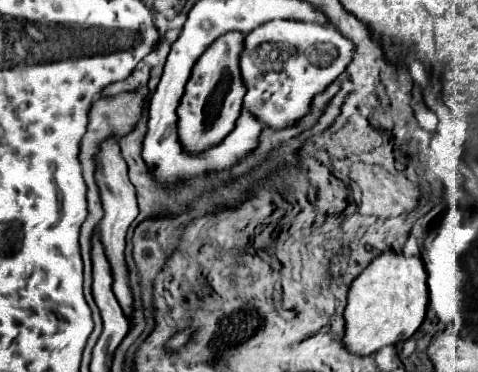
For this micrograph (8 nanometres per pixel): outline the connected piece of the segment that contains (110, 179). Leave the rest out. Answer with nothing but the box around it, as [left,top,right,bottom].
[96,141,138,323]

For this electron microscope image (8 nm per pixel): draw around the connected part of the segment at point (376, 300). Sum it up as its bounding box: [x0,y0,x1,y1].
[346,251,428,353]

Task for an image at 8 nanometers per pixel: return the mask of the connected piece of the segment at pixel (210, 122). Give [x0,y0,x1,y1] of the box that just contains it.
[178,33,246,155]

